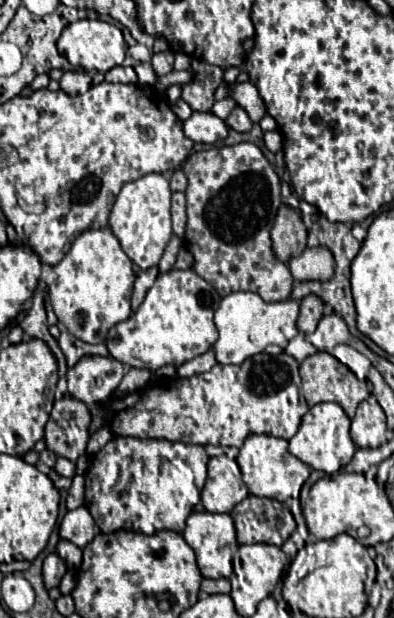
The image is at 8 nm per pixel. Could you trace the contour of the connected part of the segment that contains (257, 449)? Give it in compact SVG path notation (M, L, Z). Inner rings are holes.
M252 434L242 444L236 462L240 466L242 480L248 486L250 494L280 500L290 509L297 527L306 527L299 496L304 482L310 476L310 466L288 452L288 440L274 438L268 434Z

